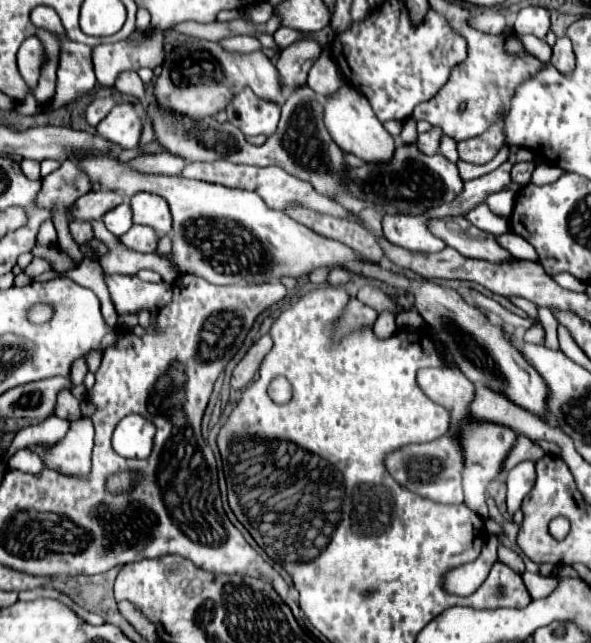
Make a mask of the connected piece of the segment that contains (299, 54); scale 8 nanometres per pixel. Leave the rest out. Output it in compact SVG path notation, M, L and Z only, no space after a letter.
M298 41L280 53L276 67L280 71L282 87L286 93L306 83L308 71L312 63L320 57L320 53L322 53L322 45L316 41Z

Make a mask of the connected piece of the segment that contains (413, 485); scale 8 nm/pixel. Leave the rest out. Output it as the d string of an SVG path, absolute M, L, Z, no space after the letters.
M448 431L444 437L430 441L430 443L420 443L420 445L404 445L392 453L386 455L384 465L388 473L408 491L430 499L434 503L462 503L462 453L460 445L454 437L452 431Z

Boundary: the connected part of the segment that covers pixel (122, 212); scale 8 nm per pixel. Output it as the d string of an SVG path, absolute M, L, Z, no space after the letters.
M120 203L118 207L110 209L104 217L102 217L106 229L110 233L114 233L116 237L118 235L124 235L130 227L132 227L132 211L130 211L130 205L128 203Z

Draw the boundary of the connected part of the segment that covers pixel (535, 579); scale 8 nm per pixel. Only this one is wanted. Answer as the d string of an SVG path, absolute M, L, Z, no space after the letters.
M524 573L522 579L524 579L524 583L526 583L526 587L528 587L528 591L530 591L530 595L534 599L546 597L546 595L550 595L558 587L558 583L556 583L558 577L554 577L554 575L542 577L538 573Z

